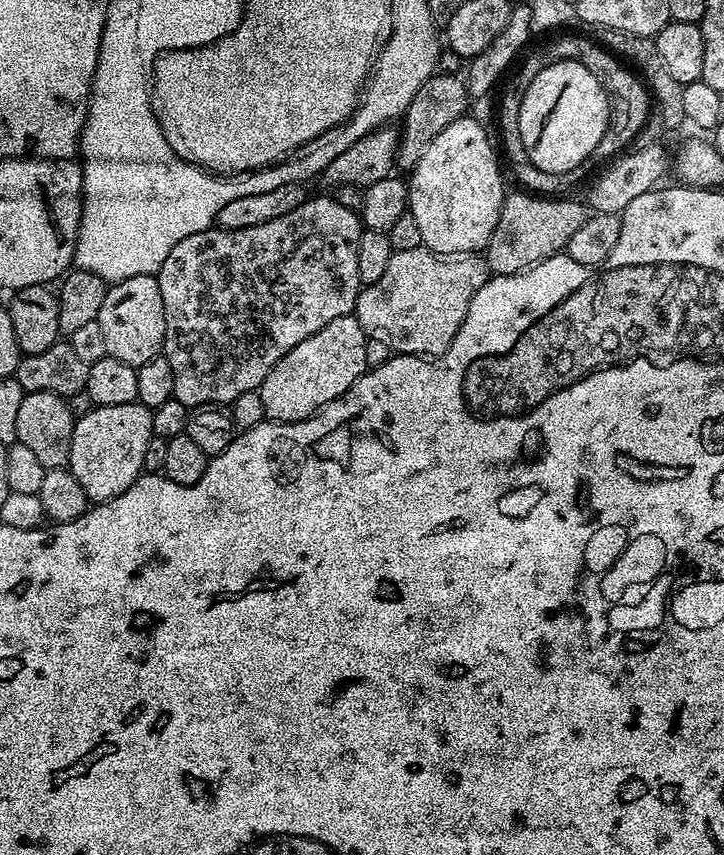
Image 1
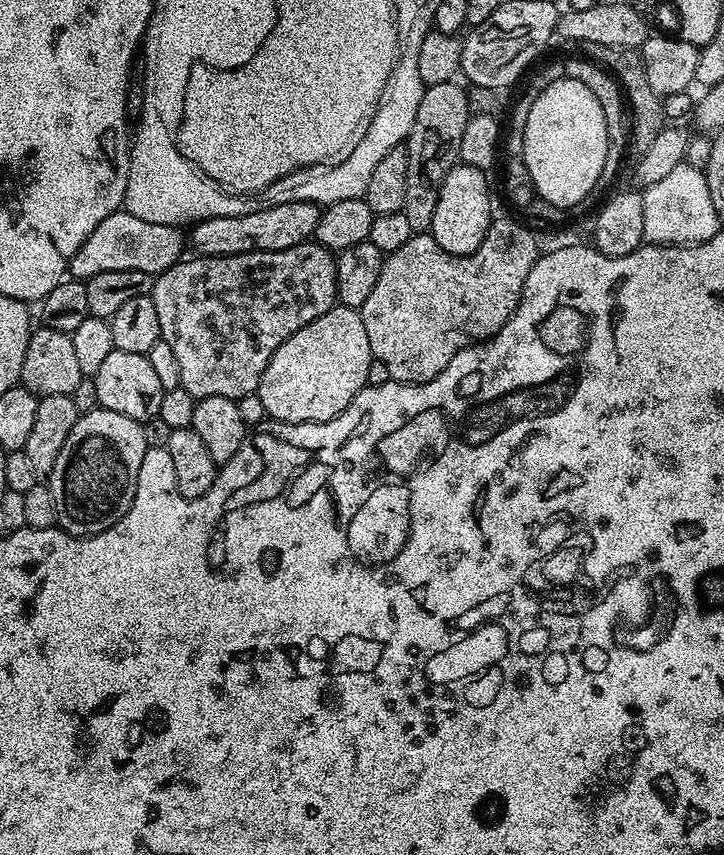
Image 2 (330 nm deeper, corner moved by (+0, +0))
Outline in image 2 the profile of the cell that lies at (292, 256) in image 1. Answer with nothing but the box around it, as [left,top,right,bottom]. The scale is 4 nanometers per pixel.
[152,242,337,400]

